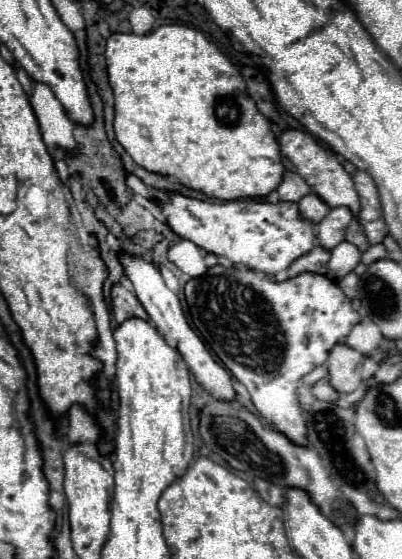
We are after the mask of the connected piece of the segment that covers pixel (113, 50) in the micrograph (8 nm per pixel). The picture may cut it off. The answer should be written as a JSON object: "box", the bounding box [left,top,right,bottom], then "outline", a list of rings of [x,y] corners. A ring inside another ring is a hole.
{"box":[105,25,285,201],"outline":[[[161,25],[147,35],[113,33],[107,39],[105,59],[115,93],[115,135],[137,165],[175,177],[183,187],[219,201],[259,199],[277,189],[285,169],[271,125],[249,97],[241,71],[201,31],[187,25]]]}

